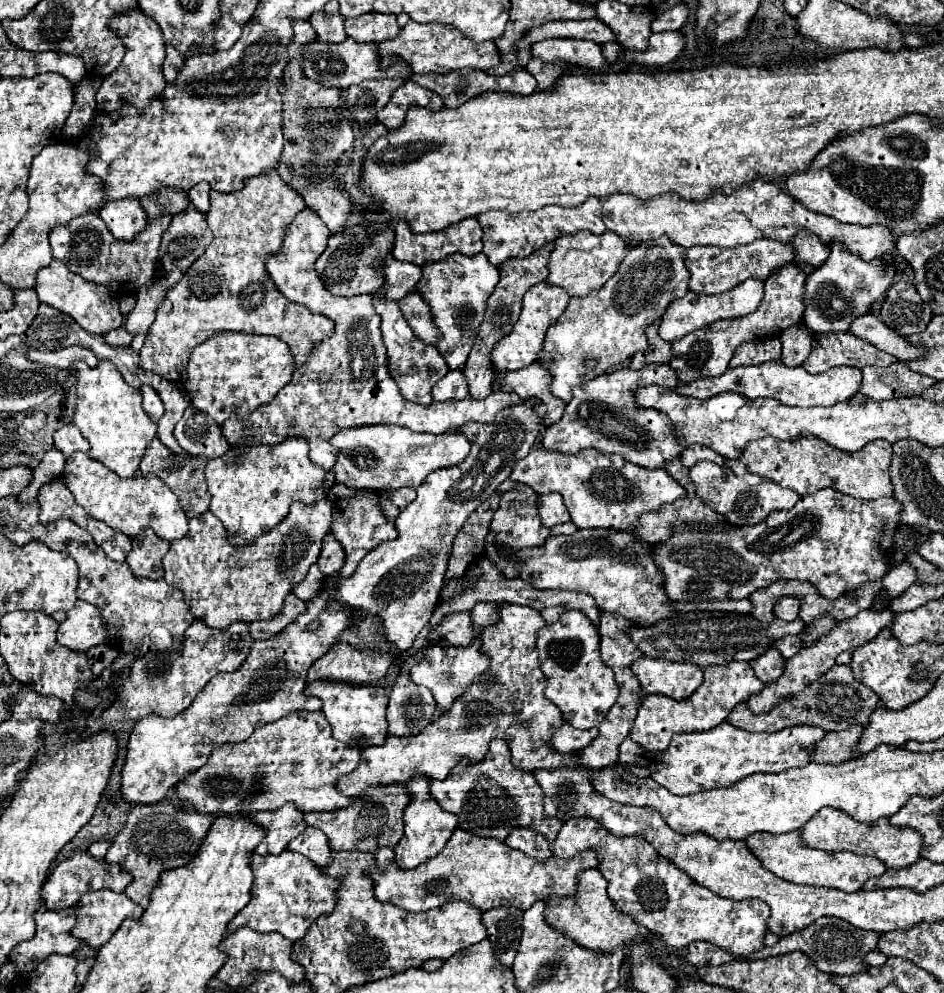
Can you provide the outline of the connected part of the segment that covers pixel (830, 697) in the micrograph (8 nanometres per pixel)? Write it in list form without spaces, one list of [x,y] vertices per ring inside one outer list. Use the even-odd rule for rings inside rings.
[[[834,665],[826,675],[808,685],[802,693],[786,697],[770,711],[756,715],[754,711],[750,711],[746,701],[742,701],[732,709],[726,721],[746,731],[768,731],[768,733],[792,725],[818,725],[824,727],[826,731],[842,731],[844,727],[850,727],[854,723],[866,725],[870,713],[876,707],[878,707],[878,695],[854,679],[850,665]]]

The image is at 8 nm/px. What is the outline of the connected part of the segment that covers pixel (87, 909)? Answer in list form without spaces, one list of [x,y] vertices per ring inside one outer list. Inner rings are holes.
[[[108,889],[92,891],[86,893],[76,907],[78,923],[72,935],[92,947],[102,947],[126,917],[138,919],[142,913],[144,909],[132,903],[124,893]]]

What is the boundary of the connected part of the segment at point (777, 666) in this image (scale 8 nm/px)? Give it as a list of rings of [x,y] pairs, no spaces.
[[[770,649],[766,655],[752,661],[750,665],[752,665],[754,673],[758,675],[758,679],[762,679],[764,683],[774,683],[784,675],[786,657],[782,657],[778,649]]]

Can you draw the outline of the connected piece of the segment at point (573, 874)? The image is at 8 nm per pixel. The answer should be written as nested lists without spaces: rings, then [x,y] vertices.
[[[454,829],[442,853],[418,865],[416,869],[400,869],[392,863],[386,873],[380,873],[376,867],[370,873],[376,897],[410,913],[430,911],[452,899],[472,903],[480,911],[502,905],[512,905],[526,911],[530,905],[534,905],[534,901],[546,899],[550,895],[574,895],[578,891],[578,875],[586,869],[598,869],[598,865],[596,849],[586,849],[572,859],[560,859],[552,855],[540,863],[518,849],[498,843],[496,839],[484,839],[462,829]]]

